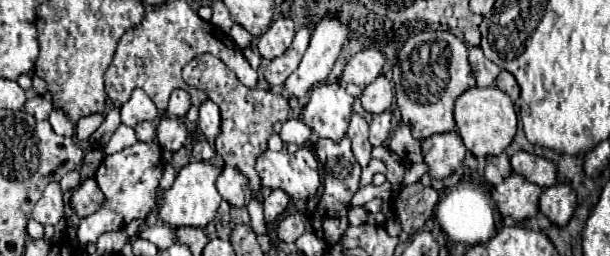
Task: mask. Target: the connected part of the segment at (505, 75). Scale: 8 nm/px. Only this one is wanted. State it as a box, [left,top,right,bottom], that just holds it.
[496,71,520,101]

